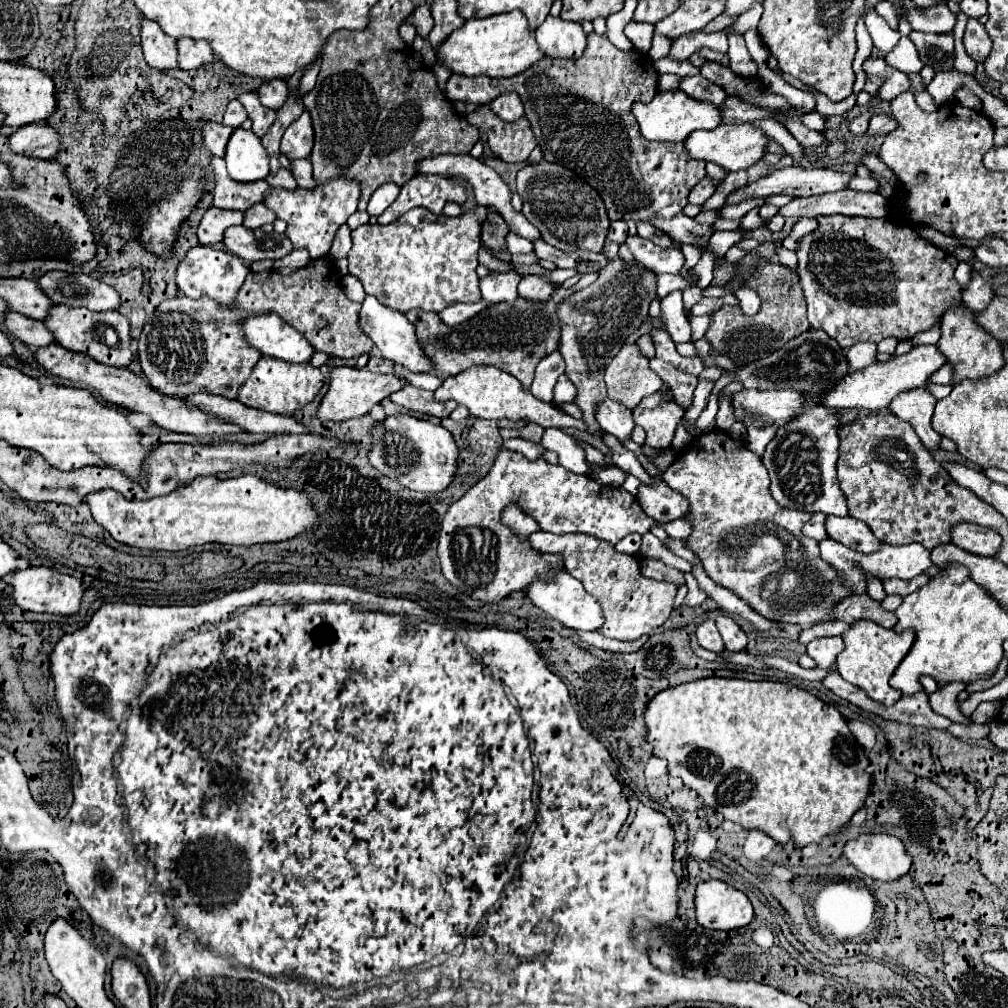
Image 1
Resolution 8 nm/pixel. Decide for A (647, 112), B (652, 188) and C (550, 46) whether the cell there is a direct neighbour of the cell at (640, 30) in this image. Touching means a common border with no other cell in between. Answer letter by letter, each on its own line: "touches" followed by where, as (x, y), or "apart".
A: apart
B: touches (641, 52)
C: apart

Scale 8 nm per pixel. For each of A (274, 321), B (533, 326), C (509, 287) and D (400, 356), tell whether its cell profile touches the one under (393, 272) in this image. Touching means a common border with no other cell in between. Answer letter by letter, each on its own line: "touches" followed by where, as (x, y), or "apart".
A: apart
B: touches (430, 310)
C: touches (479, 289)
D: touches (385, 304)

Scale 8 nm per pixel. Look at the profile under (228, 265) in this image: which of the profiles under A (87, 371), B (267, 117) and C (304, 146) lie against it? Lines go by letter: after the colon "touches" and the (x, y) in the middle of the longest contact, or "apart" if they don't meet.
A: apart
B: apart
C: apart

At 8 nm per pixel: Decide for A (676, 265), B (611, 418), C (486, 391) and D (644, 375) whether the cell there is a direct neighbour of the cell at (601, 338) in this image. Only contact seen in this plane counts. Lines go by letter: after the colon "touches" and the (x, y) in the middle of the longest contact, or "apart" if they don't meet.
A: touches (645, 269)
B: touches (595, 414)
C: touches (585, 424)
D: touches (607, 367)

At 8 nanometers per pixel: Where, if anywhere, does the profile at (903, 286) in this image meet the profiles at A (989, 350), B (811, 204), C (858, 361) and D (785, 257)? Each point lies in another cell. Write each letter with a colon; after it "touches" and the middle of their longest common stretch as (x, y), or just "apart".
A: touches (947, 308)
B: touches (852, 215)
C: touches (861, 342)
D: touches (796, 260)

